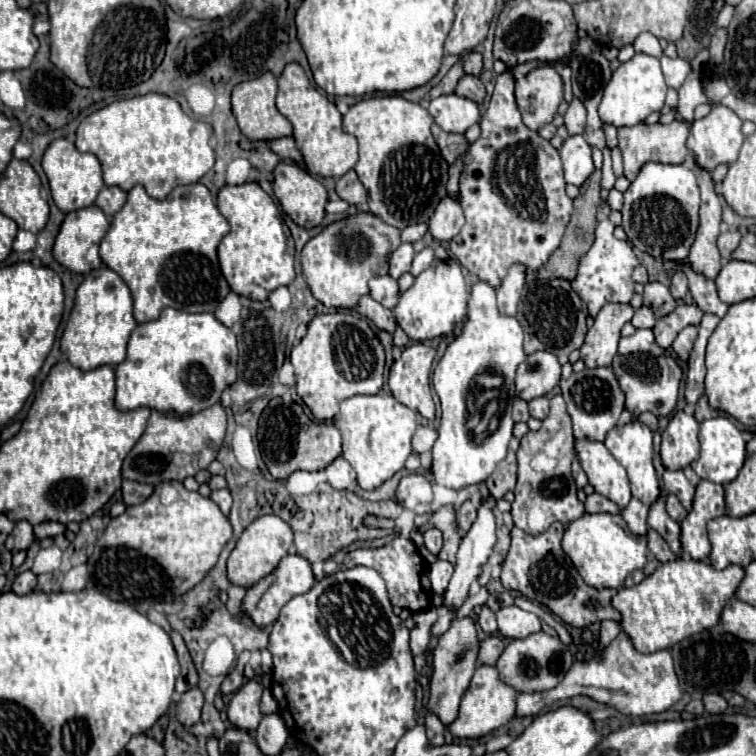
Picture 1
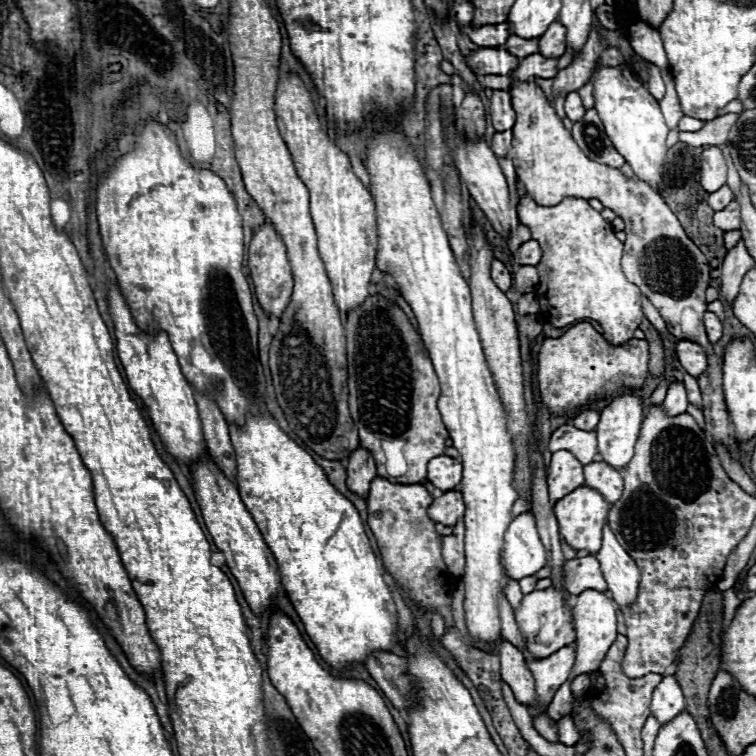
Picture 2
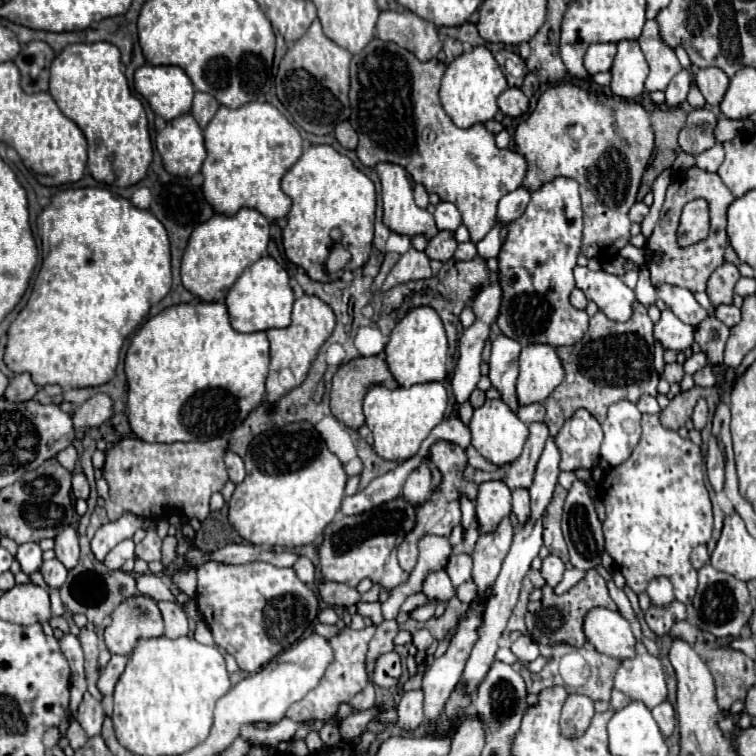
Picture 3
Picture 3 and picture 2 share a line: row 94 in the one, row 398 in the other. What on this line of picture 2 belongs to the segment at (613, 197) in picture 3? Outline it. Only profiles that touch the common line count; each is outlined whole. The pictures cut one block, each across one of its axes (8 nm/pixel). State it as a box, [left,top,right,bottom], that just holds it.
[538,322,648,418]

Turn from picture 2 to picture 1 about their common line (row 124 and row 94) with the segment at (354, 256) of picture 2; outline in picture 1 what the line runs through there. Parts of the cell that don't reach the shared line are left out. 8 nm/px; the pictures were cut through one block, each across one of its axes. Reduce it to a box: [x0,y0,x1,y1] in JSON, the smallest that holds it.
[278,62,358,176]

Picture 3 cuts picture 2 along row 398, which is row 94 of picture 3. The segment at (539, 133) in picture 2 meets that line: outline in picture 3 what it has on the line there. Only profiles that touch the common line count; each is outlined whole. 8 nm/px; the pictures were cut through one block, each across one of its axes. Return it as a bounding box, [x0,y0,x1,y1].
[696,68,728,104]

